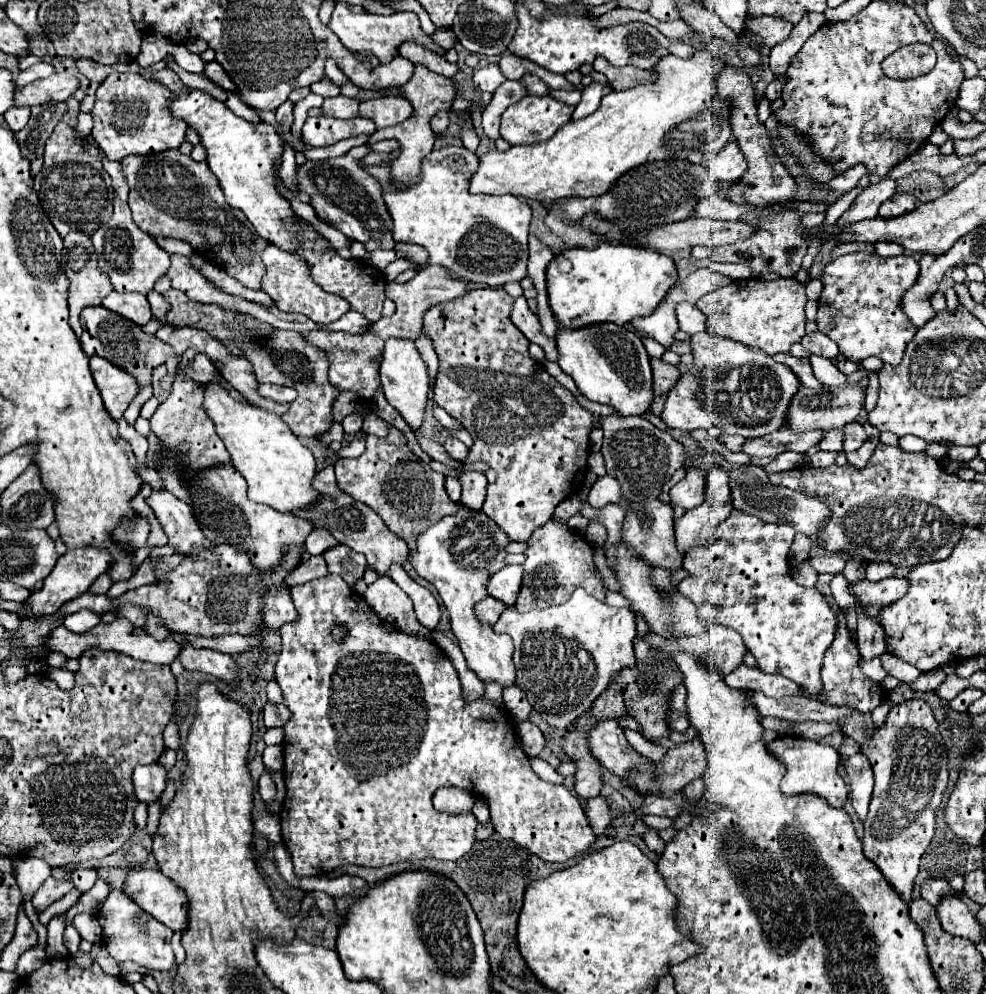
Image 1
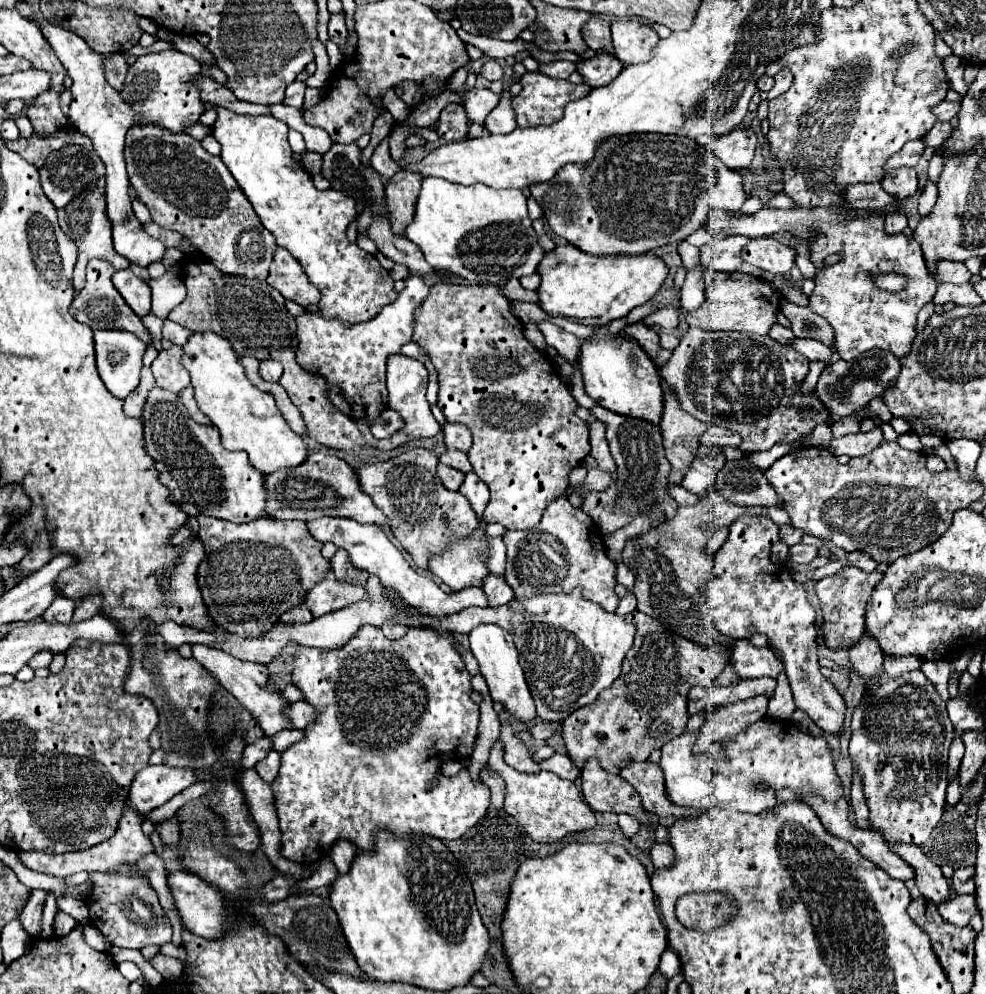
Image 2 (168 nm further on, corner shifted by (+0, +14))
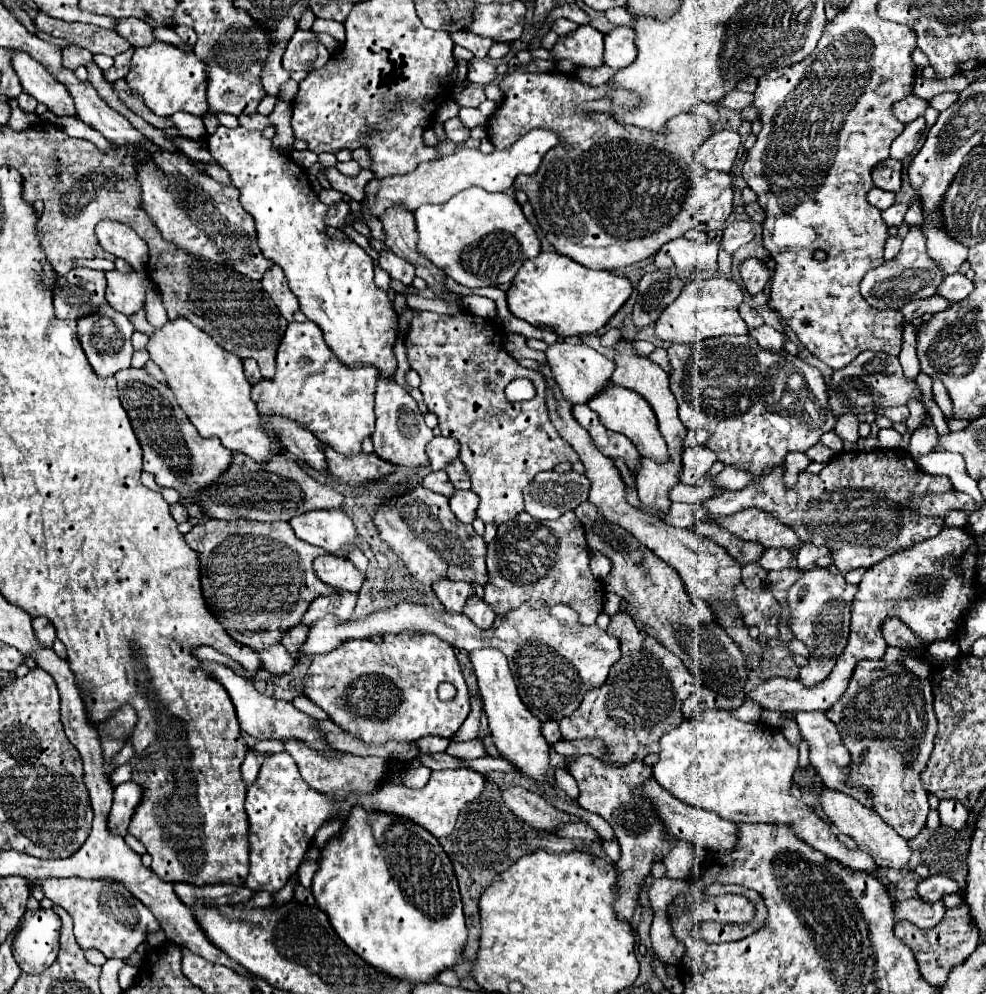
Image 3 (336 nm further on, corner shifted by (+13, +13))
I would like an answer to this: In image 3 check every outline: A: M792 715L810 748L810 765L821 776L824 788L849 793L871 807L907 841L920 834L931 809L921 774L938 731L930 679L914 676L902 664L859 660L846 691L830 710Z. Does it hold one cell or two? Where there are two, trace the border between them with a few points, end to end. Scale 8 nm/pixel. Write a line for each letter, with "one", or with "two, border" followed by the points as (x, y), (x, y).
A: two, border (826, 711), (849, 754), (846, 780), (866, 791), (871, 806)

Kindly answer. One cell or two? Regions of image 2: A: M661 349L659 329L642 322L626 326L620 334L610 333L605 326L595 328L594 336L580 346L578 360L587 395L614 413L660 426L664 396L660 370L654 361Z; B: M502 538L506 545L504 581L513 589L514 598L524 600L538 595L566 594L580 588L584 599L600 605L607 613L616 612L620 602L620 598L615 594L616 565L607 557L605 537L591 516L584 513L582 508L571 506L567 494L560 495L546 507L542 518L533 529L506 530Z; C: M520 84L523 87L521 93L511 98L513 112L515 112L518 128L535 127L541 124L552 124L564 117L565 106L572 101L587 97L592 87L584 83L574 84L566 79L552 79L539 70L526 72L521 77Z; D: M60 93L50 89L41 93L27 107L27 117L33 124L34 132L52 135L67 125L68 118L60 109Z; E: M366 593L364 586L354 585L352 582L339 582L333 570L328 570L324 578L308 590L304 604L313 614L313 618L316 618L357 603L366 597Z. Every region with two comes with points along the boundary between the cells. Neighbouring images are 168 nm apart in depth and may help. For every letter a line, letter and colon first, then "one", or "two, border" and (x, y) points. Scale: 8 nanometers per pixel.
A: two, border (622, 333), (630, 336), (654, 360)
B: one
C: one
D: one
E: one

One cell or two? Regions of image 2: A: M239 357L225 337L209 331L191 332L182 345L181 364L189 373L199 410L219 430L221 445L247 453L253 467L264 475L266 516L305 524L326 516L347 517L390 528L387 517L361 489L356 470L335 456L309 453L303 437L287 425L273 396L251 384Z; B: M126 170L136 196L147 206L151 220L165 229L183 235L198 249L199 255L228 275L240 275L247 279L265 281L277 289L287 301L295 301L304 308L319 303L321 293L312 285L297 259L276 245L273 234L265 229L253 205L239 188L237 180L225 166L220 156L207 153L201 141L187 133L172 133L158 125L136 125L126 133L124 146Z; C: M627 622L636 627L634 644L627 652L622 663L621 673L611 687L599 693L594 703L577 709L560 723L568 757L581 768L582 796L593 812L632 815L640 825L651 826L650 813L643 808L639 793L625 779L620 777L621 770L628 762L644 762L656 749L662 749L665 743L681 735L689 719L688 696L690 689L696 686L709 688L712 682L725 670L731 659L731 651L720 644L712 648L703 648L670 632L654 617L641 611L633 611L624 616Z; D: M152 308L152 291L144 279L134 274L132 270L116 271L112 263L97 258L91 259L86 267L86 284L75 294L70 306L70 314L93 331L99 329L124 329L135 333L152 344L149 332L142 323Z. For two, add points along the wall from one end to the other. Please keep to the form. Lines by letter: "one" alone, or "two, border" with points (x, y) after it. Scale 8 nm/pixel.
A: two, border (309, 453), (300, 464), (292, 468), (279, 468), (264, 476)
B: two, border (277, 246), (274, 250), (266, 279)
C: two, border (582, 768), (593, 756), (608, 772), (619, 775)
D: two, border (116, 271), (111, 277), (112, 284), (124, 302), (138, 316), (142, 317)

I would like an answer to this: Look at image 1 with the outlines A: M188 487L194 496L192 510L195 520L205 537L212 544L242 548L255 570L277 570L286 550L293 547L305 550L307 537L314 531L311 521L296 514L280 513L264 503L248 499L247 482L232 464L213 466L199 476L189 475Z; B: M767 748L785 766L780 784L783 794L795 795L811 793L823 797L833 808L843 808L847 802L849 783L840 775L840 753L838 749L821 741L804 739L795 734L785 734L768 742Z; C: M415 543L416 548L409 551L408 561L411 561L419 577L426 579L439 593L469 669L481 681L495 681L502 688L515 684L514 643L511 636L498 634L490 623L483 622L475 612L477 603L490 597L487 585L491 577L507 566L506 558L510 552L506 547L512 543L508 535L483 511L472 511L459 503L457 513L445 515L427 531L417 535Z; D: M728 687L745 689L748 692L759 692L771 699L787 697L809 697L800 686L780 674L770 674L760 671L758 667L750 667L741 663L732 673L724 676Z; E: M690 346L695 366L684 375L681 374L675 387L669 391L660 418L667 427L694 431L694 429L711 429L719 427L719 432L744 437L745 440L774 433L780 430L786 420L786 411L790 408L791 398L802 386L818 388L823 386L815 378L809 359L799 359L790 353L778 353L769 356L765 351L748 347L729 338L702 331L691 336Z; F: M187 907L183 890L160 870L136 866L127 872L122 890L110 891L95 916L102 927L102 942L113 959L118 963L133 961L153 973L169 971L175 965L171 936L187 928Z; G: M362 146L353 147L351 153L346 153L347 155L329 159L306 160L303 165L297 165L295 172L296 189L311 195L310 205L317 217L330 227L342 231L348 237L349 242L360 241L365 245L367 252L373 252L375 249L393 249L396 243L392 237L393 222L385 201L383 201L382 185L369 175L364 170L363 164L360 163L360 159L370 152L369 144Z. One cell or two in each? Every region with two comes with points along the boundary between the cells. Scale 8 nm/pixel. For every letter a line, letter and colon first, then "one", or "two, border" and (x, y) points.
A: one
B: one
C: one
D: one
E: two, border (770, 357), (785, 364), (793, 372), (801, 386)
F: two, border (122, 890), (129, 898), (173, 932)
G: one

